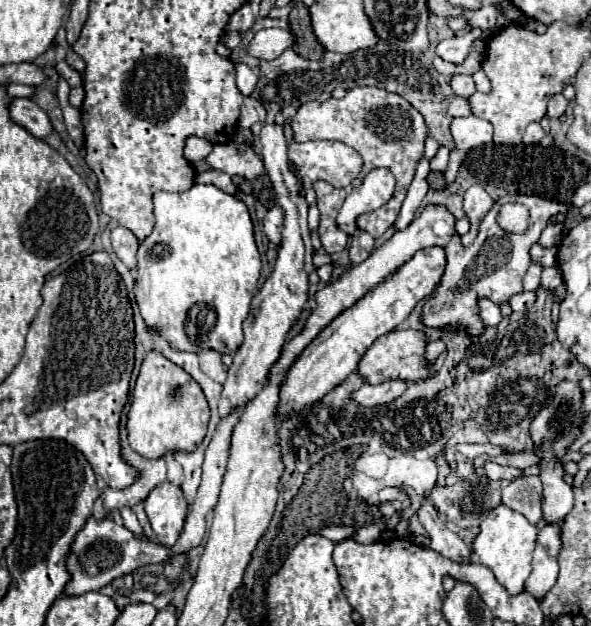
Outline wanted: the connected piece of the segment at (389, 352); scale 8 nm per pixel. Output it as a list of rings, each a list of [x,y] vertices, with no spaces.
[[[394,330],[380,336],[362,356],[358,364],[358,374],[368,384],[382,384],[384,380],[420,380],[428,376],[428,364],[424,362],[426,336],[418,330]]]

